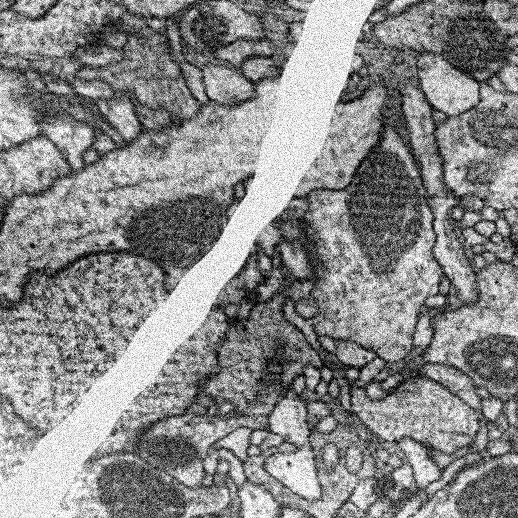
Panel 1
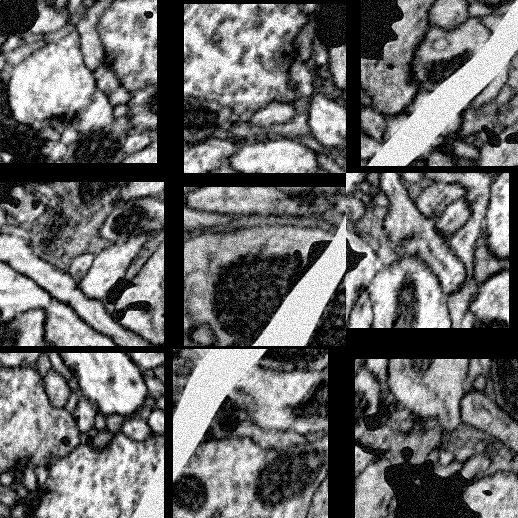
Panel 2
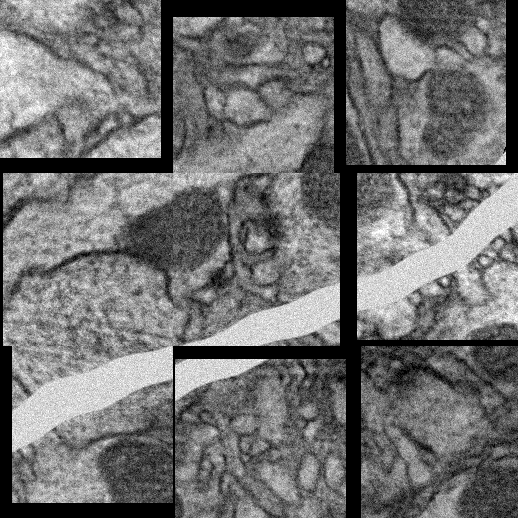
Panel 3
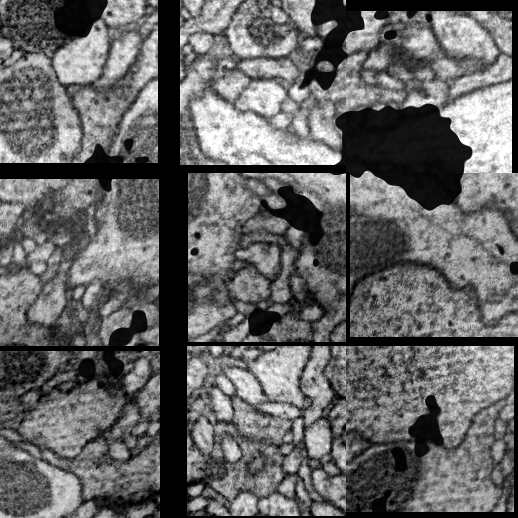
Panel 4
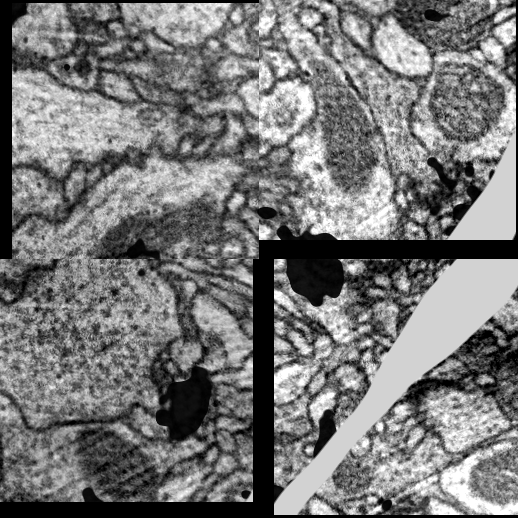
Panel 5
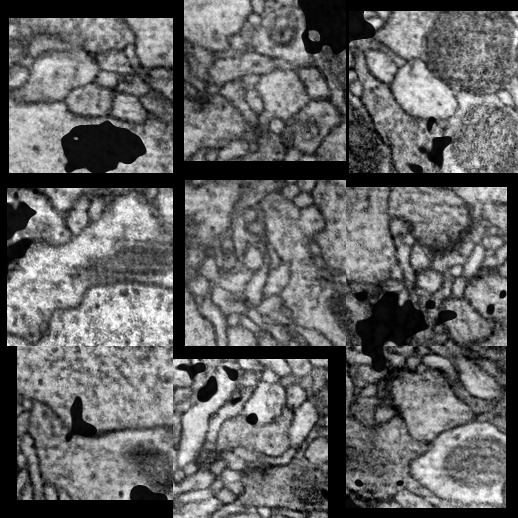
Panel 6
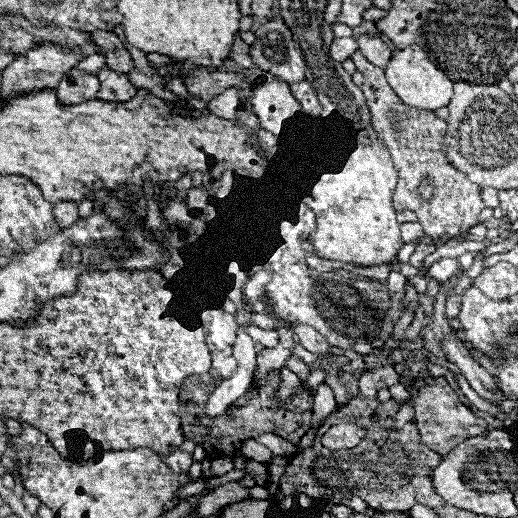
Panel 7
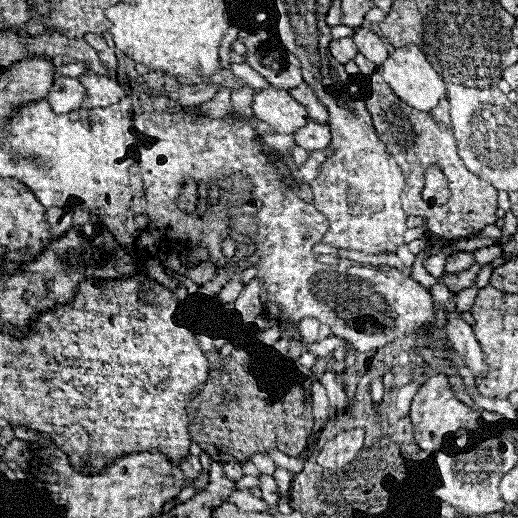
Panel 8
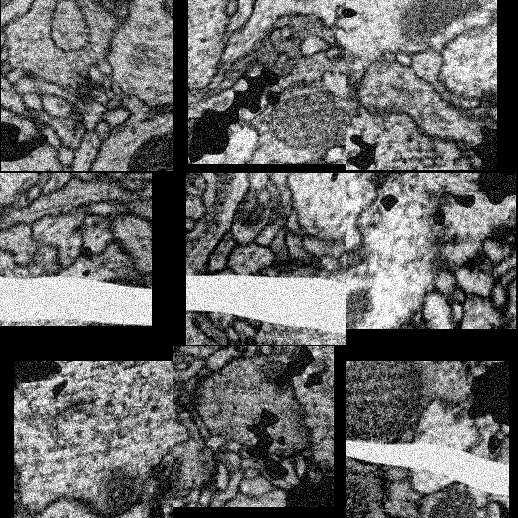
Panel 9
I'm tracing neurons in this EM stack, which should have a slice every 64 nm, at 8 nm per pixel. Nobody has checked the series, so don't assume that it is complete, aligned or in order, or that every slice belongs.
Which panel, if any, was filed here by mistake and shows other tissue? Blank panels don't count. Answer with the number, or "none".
2

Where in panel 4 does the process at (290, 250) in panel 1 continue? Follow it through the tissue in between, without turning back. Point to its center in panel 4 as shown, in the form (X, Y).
(264, 258)

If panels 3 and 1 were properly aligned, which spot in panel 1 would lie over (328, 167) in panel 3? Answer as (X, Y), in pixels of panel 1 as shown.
(384, 171)

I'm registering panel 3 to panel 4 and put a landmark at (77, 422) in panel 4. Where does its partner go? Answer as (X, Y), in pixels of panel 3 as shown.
(440, 423)

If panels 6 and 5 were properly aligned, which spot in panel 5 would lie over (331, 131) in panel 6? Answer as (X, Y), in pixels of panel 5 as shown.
(304, 115)

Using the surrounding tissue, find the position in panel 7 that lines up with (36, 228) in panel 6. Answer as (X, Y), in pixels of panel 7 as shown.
(29, 214)

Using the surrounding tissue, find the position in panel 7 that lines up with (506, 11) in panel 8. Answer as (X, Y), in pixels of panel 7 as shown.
(512, 11)

